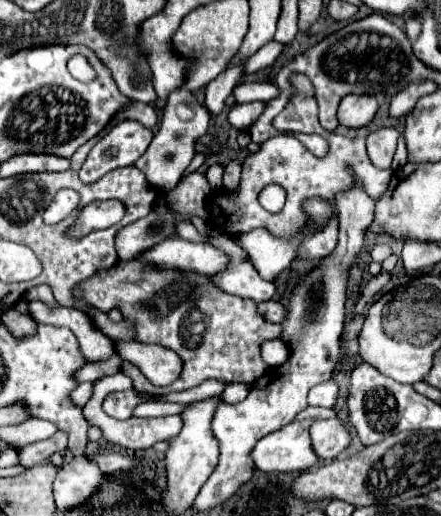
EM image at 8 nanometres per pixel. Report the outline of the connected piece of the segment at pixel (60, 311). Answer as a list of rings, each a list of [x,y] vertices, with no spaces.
[[[31,301],[29,303],[29,313],[39,323],[51,323],[51,325],[59,325],[59,327],[69,327],[75,337],[79,339],[81,351],[89,361],[105,361],[115,353],[111,339],[107,335],[103,335],[91,323],[91,319],[85,317],[77,309],[49,307],[43,301]]]

